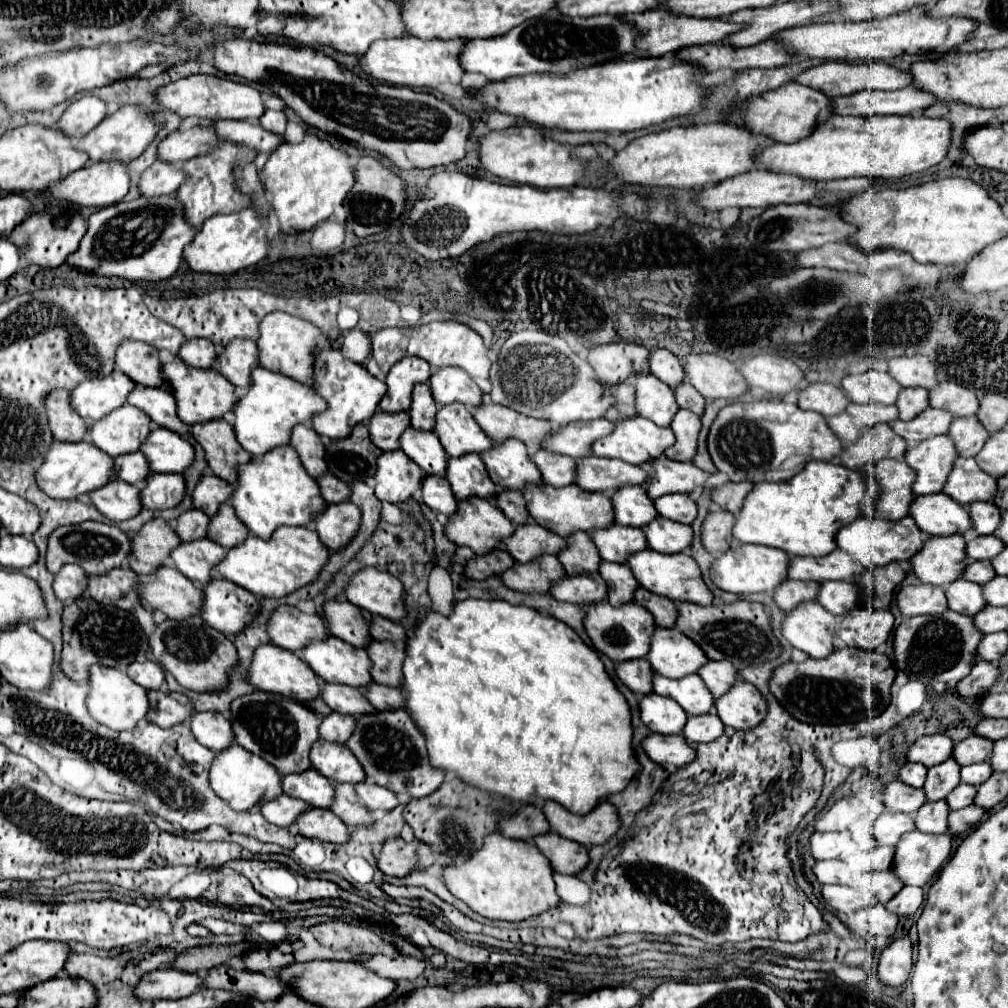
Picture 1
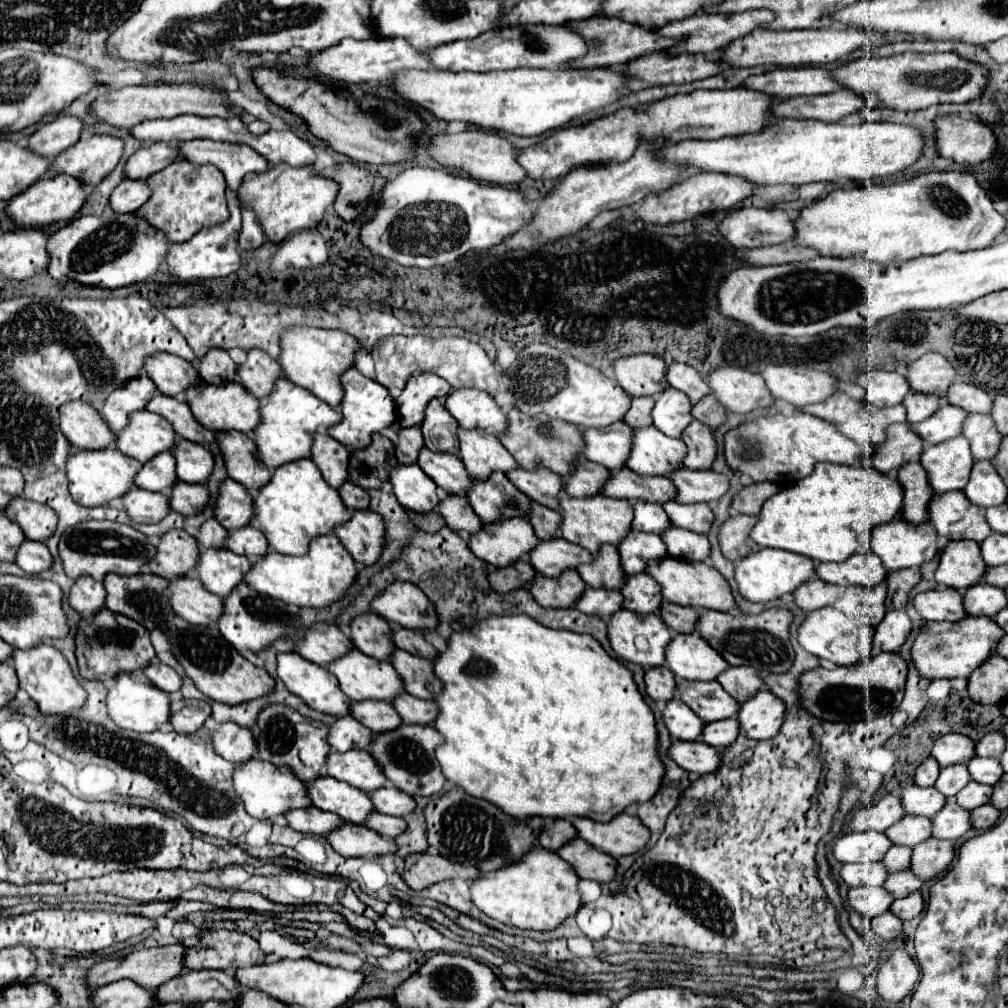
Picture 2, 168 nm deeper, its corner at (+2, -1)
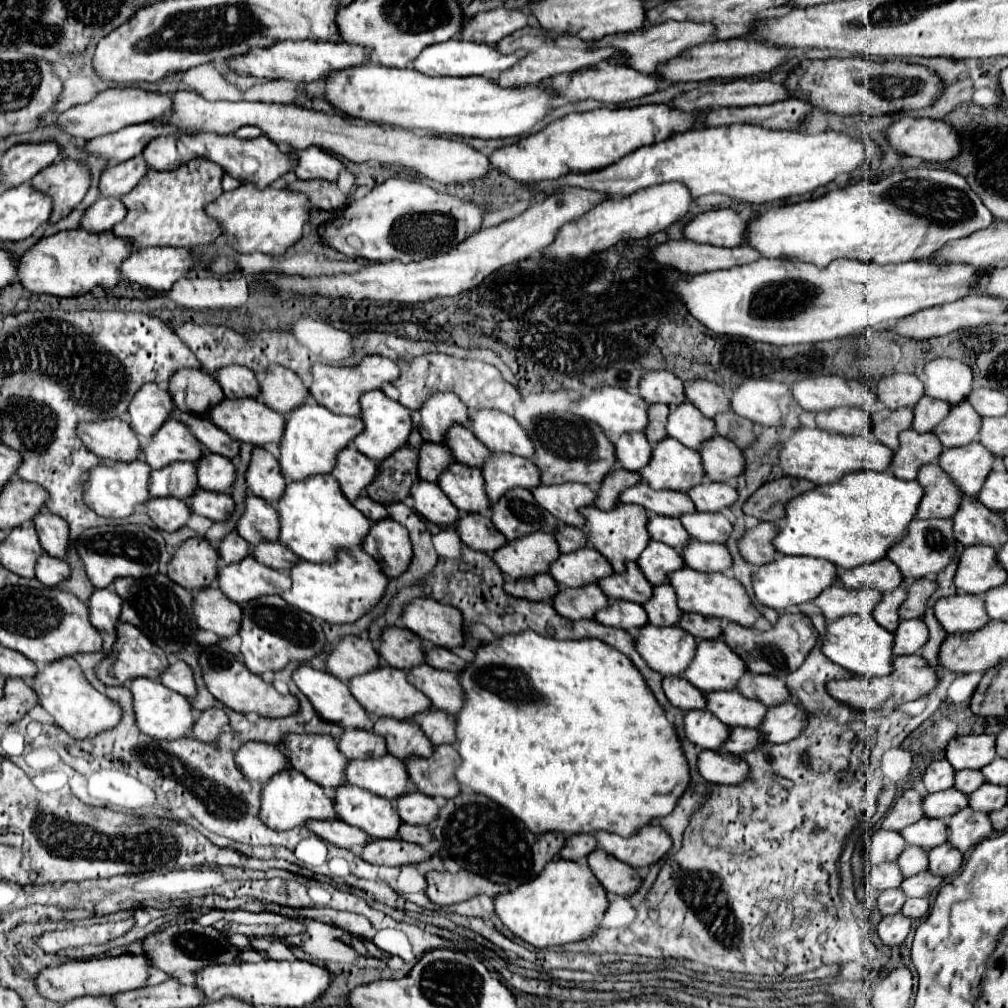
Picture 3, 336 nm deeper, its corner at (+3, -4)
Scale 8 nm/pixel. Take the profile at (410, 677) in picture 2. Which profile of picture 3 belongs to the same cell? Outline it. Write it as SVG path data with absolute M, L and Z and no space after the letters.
M421 664L413 670L409 670L407 678L409 678L409 682L413 682L413 686L417 690L421 690L425 696L431 698L435 708L449 712L453 716L461 712L461 708L465 704L465 694L457 680L457 674Z

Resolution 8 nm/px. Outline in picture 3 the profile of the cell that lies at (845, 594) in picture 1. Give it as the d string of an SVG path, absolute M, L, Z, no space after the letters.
M901 584L897 590L885 594L881 606L877 606L877 610L873 612L873 618L879 622L879 626L883 626L889 632L895 632L901 618L899 618L899 606L905 602L907 598L907 588Z

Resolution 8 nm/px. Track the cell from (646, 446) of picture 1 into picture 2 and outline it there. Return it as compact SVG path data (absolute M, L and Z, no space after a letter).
M654 425L634 429L632 451L626 467L638 475L666 475L674 471L686 455L686 445L680 439L662 435Z

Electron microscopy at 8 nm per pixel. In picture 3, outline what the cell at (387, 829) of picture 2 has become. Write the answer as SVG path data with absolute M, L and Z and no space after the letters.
M403 824L399 830L399 836L405 842L413 842L419 846L427 846L431 842L431 832L425 826L411 826L411 824Z

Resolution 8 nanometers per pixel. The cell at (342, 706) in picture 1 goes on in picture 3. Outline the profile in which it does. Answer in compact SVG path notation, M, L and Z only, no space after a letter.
M379 718L373 726L375 734L387 738L387 750L391 756L405 760L409 756L429 758L435 744L421 732L415 722L397 722L391 718Z

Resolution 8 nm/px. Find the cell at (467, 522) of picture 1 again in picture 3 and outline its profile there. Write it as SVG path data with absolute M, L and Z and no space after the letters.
M533 532L517 542L509 542L493 554L493 560L505 576L521 580L549 572L551 564L561 556L557 540L545 532Z

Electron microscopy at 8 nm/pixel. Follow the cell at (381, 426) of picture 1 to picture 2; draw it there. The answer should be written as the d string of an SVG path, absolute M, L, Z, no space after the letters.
M418 425L400 429L398 441L394 441L394 455L398 463L416 463L418 447L422 445L422 431L418 431Z

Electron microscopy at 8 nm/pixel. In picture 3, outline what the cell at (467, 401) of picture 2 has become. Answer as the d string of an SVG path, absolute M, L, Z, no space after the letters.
M475 410L471 412L473 434L493 452L517 454L523 458L535 456L535 446L519 422L505 412Z

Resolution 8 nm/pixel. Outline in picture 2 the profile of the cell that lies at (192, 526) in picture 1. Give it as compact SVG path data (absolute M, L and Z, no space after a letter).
M208 519L198 527L198 533L194 535L194 539L198 541L200 549L208 549L208 547L222 547L224 535L226 535L226 529L216 519Z

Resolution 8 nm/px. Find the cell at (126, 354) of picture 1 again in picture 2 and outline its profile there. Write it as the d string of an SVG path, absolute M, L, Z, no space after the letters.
M154 353L146 357L142 371L154 381L160 393L170 397L184 393L190 383L200 383L200 375L192 367L192 363L178 359L170 353Z

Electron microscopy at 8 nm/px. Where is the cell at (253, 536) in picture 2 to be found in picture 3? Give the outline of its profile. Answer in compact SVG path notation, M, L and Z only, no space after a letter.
M261 542L259 546L253 546L253 558L273 570L289 570L299 562L299 556L281 542Z

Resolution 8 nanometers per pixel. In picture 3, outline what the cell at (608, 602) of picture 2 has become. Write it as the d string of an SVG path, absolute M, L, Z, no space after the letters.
M609 600L609 608L597 612L595 620L605 626L631 630L631 632L649 624L645 608L641 608L641 604L633 604L627 600Z

